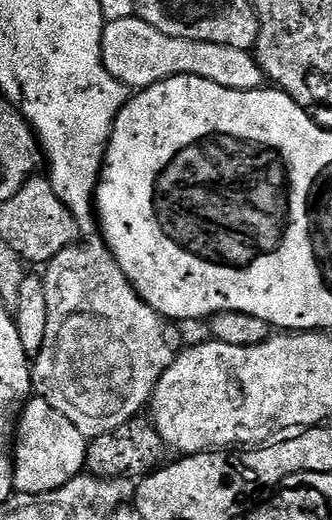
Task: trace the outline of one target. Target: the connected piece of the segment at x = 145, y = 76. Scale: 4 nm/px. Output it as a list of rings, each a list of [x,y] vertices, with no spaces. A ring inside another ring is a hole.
[[[136,16],[106,23],[102,33],[102,59],[112,77],[134,92],[147,90],[152,84],[174,76],[200,76],[229,90],[260,90],[264,86],[264,75],[251,51],[168,36]]]

